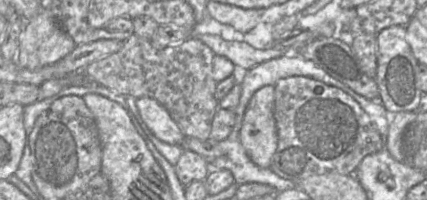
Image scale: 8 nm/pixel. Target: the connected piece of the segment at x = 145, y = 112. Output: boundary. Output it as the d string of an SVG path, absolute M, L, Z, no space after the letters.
M149 97L137 98L136 107L142 121L156 138L168 144L182 146L185 135L157 100Z

